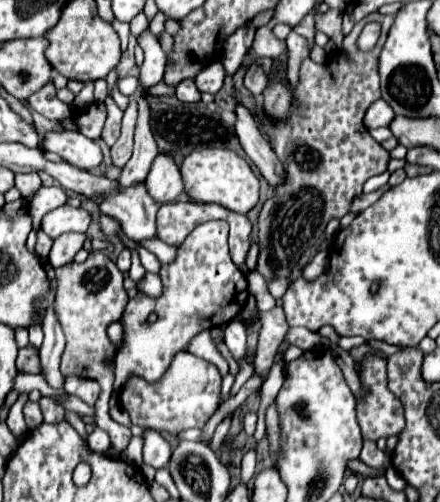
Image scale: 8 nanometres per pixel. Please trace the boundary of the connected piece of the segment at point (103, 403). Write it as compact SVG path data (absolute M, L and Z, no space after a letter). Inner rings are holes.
M92 250L84 262L70 262L56 268L56 300L54 300L54 314L62 324L66 334L66 350L63 351L60 361L60 370L64 376L80 376L96 380L101 386L101 393L94 406L94 420L96 426L106 430L112 438L112 448L122 452L130 440L130 428L122 426L112 420L109 412L109 400L113 390L114 374L110 368L102 364L106 356L112 356L116 350L106 336L106 328L110 322L118 320L128 304L128 294L122 286L124 276L116 268L116 264L102 252Z

